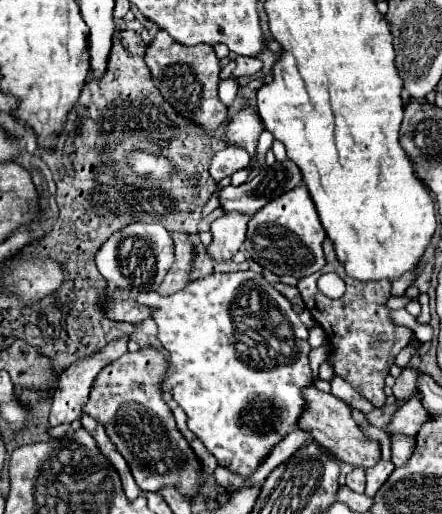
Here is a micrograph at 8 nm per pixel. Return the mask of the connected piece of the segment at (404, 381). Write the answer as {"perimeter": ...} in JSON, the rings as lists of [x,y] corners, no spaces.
{"perimeter":[[[412,367],[402,369],[400,377],[396,379],[396,383],[394,383],[394,387],[392,387],[396,399],[408,397],[408,395],[414,391],[414,387],[416,387],[416,379],[418,379],[418,371],[416,371],[416,369],[412,369]]]}

